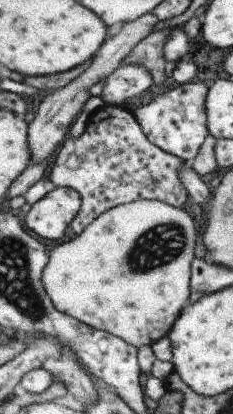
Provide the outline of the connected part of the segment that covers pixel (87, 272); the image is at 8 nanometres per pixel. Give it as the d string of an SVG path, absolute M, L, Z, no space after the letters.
M137 200L118 205L100 215L81 235L50 251L43 285L60 312L80 319L93 329L116 335L135 347L152 346L170 334L181 311L189 305L195 241L197 231L193 217L173 204L159 200Z

